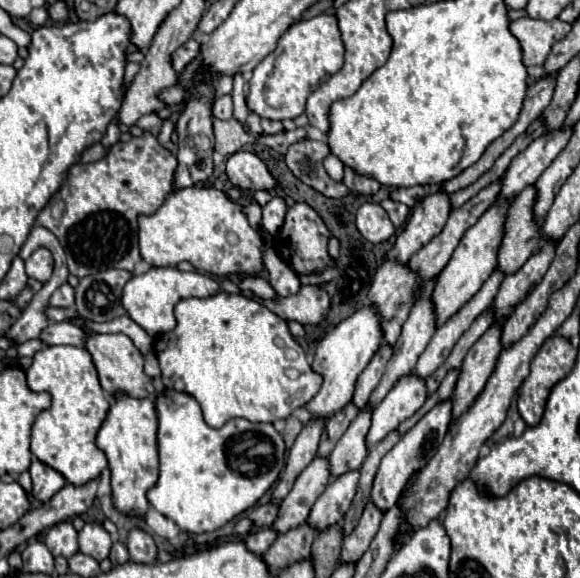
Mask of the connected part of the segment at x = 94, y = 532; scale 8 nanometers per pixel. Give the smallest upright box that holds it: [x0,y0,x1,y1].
[78,522,112,562]

